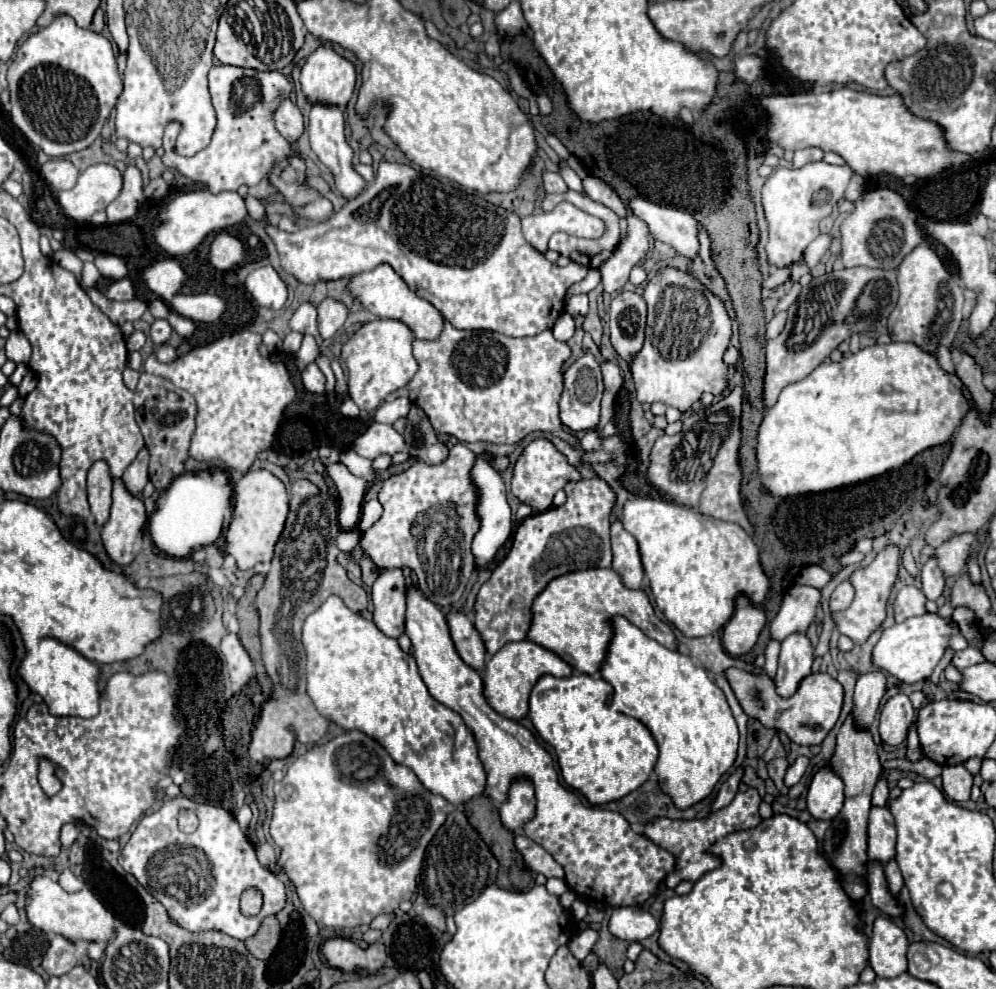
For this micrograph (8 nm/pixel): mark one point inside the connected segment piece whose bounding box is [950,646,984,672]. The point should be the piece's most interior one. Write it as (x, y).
(968, 656)

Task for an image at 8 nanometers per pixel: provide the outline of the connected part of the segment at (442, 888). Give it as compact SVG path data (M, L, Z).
M454 810L448 814L446 822L440 826L426 848L416 892L418 900L414 900L412 904L412 912L426 924L438 928L440 932L446 932L446 916L470 904L484 888L492 886L496 882L496 870L498 860L494 858L486 842L482 842L480 834L470 826L466 814L462 810Z

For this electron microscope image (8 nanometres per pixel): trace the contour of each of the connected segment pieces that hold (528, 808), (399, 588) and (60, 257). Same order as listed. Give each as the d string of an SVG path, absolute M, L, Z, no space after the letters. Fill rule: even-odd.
M516 780L510 788L508 800L500 806L500 816L502 816L502 824L516 832L518 828L524 826L526 820L530 820L534 816L534 788L530 780Z
M386 568L372 586L374 624L392 638L404 632L406 616L406 578L402 568Z
M58 250L58 252L54 252L54 262L58 262L62 268L66 268L68 272L72 272L76 278L78 278L78 282L82 280L82 266L84 266L84 262L74 254L74 252L70 252L70 250Z

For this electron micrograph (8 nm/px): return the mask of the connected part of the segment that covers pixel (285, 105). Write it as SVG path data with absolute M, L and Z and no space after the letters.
M284 100L276 114L274 114L274 122L276 122L276 128L278 132L292 144L298 142L298 138L302 136L304 132L304 118L302 118L302 112L296 108L296 104L292 104L290 100Z

